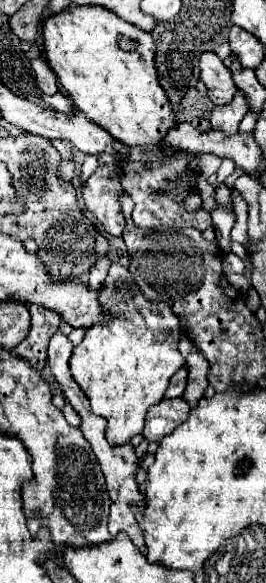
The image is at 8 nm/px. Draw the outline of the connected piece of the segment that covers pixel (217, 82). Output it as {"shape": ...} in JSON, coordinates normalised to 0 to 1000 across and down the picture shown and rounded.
{"shape":[[[759,91],[752,136],[767,139],[782,153],[782,166],[805,180],[857,180],[895,156],[895,149],[872,139],[865,118],[850,118],[827,98],[805,91]]]}

